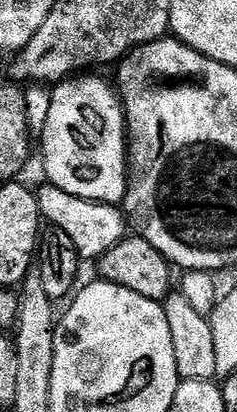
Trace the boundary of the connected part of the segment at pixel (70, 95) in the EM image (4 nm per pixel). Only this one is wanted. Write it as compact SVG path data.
M91 74L61 80L50 89L51 105L43 120L43 168L51 179L48 180L50 187L60 188L65 194L91 200L94 204L119 206L127 199L129 181L125 109L112 85L110 88L105 81L87 75Z

